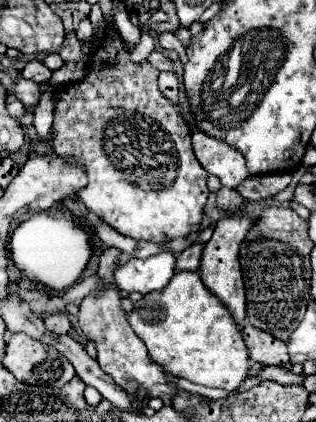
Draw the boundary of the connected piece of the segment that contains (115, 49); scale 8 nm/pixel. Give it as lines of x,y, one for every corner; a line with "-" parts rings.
114,29
106,31
106,39
98,45
96,51
110,51
112,63
104,63
102,67
90,65
90,71
82,83
58,89
58,103
52,125
56,131
56,137
52,139
54,153
60,157
84,161
88,185
80,191
78,201
82,201
88,211
96,213
118,233
136,241
152,243
188,237
200,229
208,197
208,171
194,157
190,127
178,115
176,107
160,93
158,71
148,61
132,63
120,35

